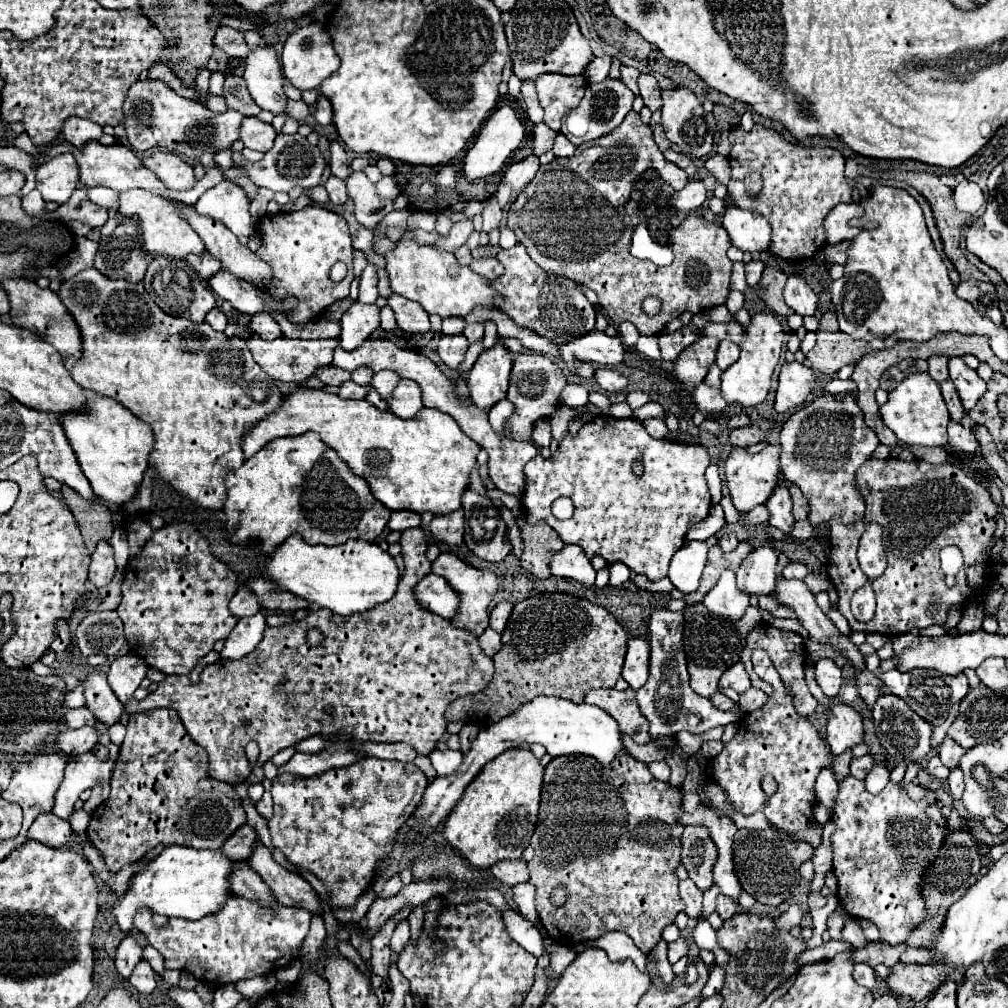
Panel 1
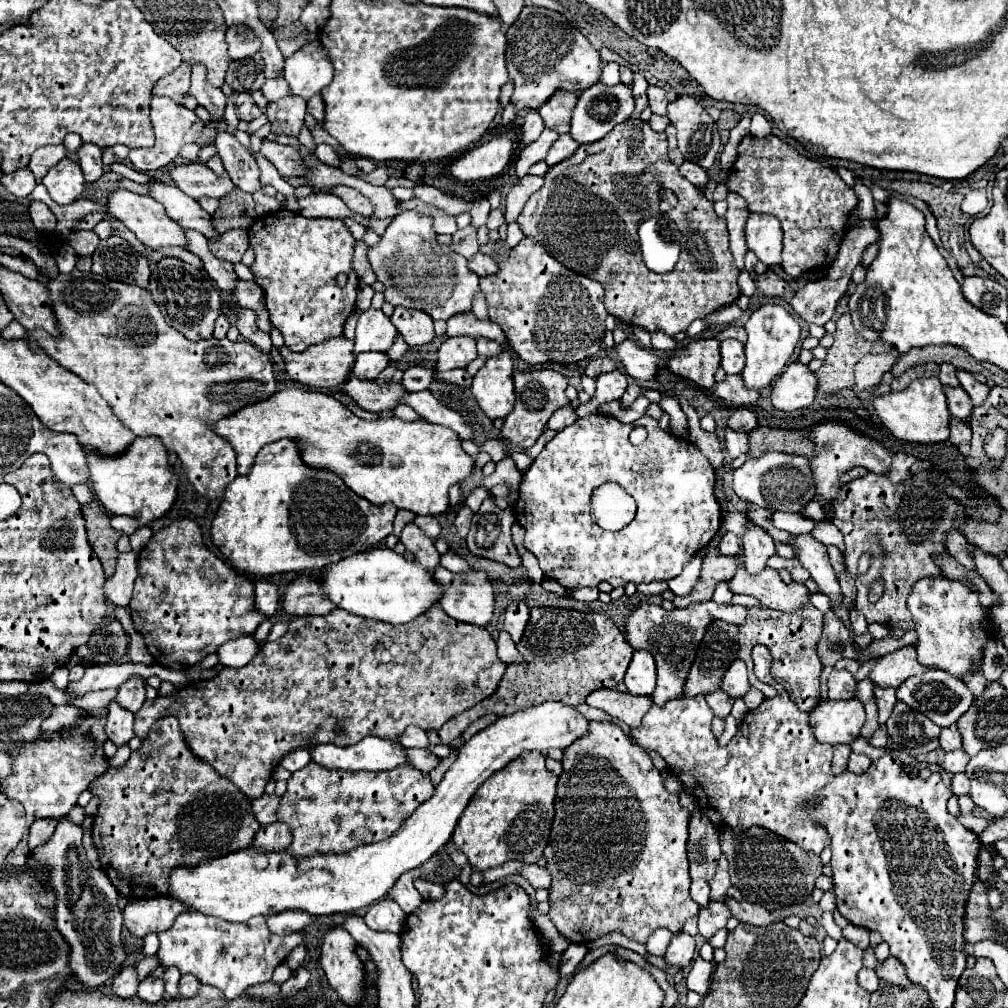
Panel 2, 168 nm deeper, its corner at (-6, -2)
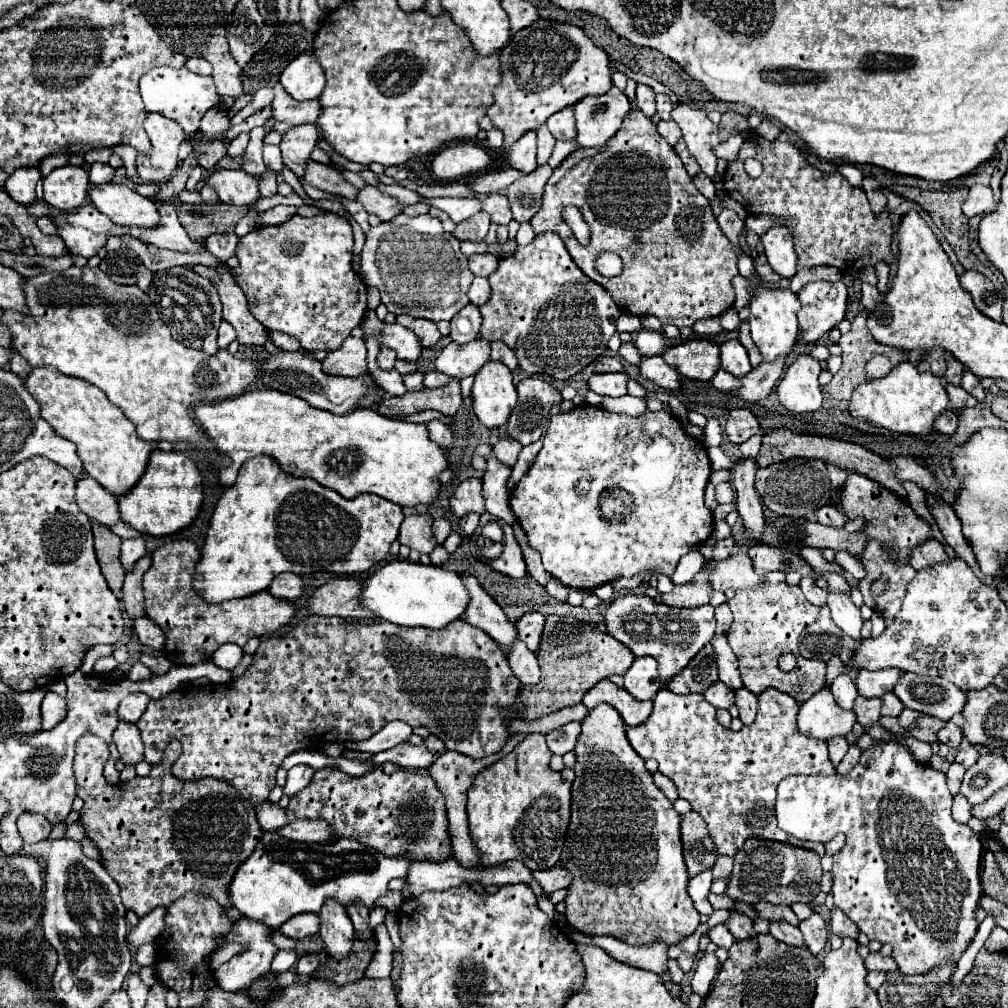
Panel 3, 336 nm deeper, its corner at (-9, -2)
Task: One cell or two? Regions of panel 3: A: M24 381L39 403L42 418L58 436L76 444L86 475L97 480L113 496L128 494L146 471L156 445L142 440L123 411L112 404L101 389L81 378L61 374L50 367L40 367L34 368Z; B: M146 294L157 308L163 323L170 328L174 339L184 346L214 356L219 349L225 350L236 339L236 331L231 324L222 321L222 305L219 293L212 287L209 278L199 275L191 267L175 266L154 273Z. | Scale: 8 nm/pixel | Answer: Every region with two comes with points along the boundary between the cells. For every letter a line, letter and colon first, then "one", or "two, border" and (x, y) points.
A: one
B: two, border (221, 320), (217, 328), (217, 345), (220, 348)

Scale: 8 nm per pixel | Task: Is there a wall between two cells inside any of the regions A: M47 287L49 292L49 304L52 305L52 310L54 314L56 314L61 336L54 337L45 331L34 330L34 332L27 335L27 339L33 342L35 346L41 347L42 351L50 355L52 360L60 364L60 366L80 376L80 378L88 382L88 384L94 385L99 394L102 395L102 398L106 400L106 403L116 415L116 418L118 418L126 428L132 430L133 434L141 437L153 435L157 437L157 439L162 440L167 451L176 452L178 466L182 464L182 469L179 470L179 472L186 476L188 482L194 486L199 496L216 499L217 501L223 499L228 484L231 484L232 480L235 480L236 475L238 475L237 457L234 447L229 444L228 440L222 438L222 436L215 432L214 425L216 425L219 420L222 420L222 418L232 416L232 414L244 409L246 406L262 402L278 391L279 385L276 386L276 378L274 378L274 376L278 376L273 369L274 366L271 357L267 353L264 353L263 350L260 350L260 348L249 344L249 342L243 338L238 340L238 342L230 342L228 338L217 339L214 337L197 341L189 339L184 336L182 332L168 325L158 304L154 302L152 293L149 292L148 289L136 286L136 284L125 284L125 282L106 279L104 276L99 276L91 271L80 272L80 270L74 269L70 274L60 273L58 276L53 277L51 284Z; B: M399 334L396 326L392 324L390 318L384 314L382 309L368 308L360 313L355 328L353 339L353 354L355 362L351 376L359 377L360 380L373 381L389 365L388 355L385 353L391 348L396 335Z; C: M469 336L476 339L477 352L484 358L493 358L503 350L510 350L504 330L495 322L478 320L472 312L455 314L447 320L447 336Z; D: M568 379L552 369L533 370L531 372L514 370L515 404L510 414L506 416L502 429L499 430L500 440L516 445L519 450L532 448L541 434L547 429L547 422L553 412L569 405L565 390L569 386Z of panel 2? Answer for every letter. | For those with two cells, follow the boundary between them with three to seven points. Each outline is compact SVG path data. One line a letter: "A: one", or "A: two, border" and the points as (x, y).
A: one
B: two, border (384, 353), (382, 351), (368, 350), (360, 351), (355, 355)
C: two, border (476, 339), (481, 336), (494, 339), (503, 349)
D: one

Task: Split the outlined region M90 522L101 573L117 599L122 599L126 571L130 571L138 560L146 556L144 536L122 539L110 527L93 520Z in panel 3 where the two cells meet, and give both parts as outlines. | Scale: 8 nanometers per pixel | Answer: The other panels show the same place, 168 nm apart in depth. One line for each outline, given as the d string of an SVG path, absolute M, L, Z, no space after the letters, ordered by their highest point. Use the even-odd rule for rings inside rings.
M90 520L94 537L94 550L99 561L101 573L109 585L109 589L117 599L122 599L122 589L126 570L120 561L122 538L99 522Z
M144 536L122 539L120 561L123 569L130 571L135 564L146 556L147 550Z

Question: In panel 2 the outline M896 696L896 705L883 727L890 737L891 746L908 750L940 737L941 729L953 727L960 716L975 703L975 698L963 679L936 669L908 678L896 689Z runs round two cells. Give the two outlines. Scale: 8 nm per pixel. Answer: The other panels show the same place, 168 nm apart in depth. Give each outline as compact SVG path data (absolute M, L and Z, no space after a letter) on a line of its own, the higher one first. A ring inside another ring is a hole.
M936 669L921 676L908 678L896 689L896 696L897 701L904 702L912 710L924 714L934 724L941 726L941 729L953 727L960 716L972 707L972 703L975 703L975 698L963 679L952 676L945 670Z
M896 701L891 716L883 727L890 737L891 746L908 750L940 737L941 733L941 726L899 701Z

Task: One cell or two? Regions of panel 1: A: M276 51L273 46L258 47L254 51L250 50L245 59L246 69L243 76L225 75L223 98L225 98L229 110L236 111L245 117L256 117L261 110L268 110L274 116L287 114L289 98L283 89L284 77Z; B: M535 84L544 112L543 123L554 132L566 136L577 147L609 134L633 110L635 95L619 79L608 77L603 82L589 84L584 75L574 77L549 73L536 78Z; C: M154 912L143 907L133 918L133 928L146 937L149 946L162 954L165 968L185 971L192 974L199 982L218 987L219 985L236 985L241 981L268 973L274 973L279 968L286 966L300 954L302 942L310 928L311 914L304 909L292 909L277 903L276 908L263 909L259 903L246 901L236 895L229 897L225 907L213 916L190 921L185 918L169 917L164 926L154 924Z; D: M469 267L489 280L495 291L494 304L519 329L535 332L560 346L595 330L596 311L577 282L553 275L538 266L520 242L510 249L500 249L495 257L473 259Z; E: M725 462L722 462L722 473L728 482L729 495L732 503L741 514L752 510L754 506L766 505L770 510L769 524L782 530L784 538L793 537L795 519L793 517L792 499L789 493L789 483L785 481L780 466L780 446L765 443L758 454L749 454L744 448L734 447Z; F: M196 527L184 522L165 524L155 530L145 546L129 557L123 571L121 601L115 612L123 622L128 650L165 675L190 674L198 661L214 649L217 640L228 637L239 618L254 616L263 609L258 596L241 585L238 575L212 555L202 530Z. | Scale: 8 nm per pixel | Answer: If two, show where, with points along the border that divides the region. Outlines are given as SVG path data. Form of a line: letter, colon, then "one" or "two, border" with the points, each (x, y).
A: two, border (243, 76), (249, 96), (261, 109)
B: two, border (589, 84), (577, 105), (560, 120), (559, 132)
C: one
D: two, border (495, 256), (501, 263), (502, 273), (489, 282)
E: two, border (783, 477), (778, 482), (777, 488), (765, 501), (765, 504)
F: two, border (240, 584), (228, 602), (228, 608), (238, 618)

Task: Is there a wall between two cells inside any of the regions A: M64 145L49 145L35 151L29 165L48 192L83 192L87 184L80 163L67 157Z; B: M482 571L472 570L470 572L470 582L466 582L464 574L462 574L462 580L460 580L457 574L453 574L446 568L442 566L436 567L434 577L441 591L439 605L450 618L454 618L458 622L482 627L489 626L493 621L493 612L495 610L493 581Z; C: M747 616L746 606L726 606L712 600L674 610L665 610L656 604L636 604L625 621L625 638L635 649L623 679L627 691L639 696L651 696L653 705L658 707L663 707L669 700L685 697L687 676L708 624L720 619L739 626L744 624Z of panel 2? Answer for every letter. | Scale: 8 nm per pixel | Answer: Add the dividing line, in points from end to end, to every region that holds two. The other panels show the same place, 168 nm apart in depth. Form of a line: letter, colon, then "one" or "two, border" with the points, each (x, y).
A: two, border (66, 157), (60, 159), (41, 180)
B: one
C: two, border (635, 650), (639, 648), (645, 649), (655, 663), (656, 682), (651, 695)

